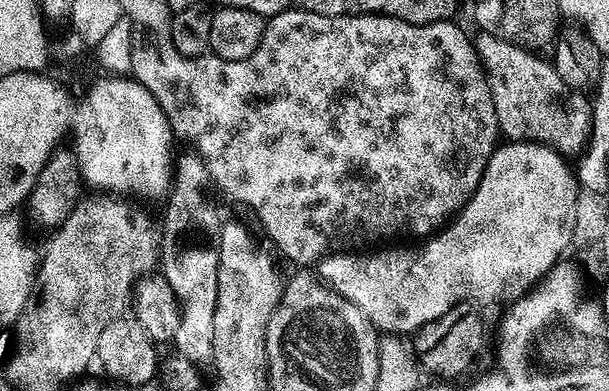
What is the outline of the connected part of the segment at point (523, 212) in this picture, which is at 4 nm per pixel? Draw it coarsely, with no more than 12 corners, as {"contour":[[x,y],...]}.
{"contour":[[497,144],[413,249],[318,276],[384,335],[471,297],[511,303],[572,245],[580,192],[551,145]]}

